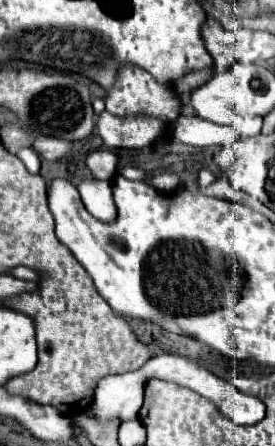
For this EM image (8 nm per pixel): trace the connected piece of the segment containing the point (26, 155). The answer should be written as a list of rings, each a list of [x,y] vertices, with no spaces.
[[[20,149],[16,155],[24,161],[24,165],[26,165],[26,169],[30,173],[38,173],[40,171],[40,157],[32,149]]]

